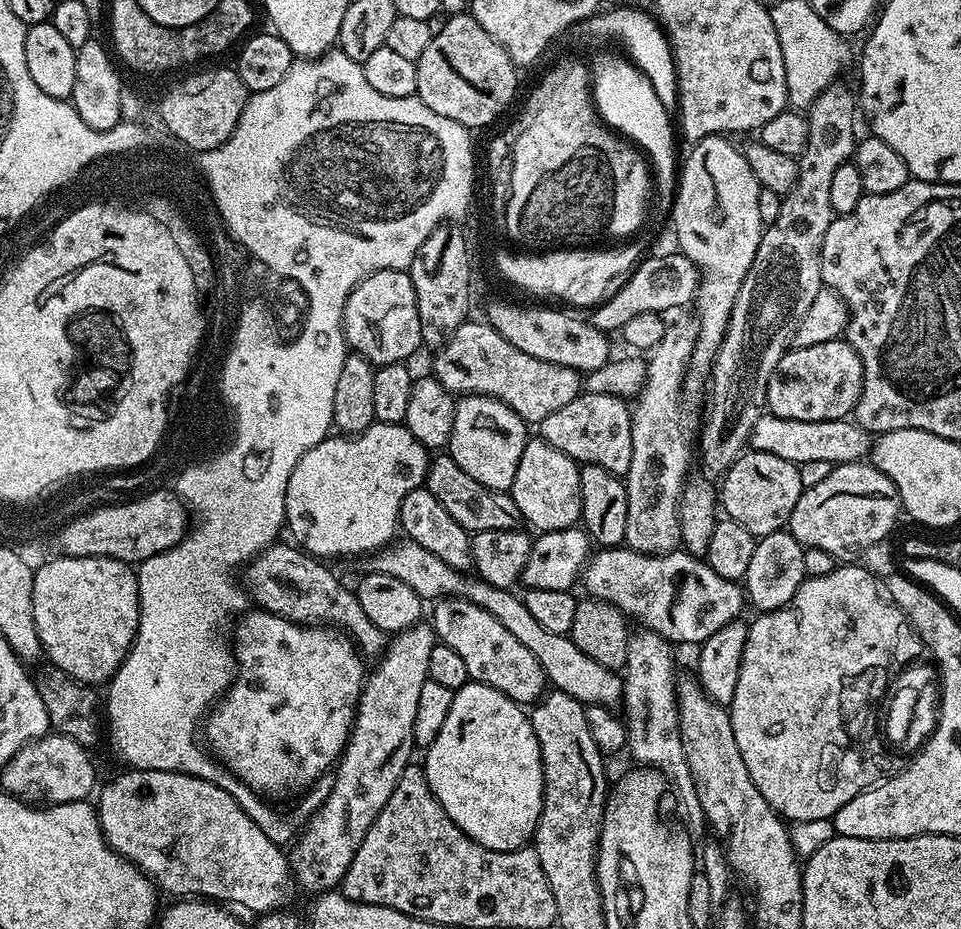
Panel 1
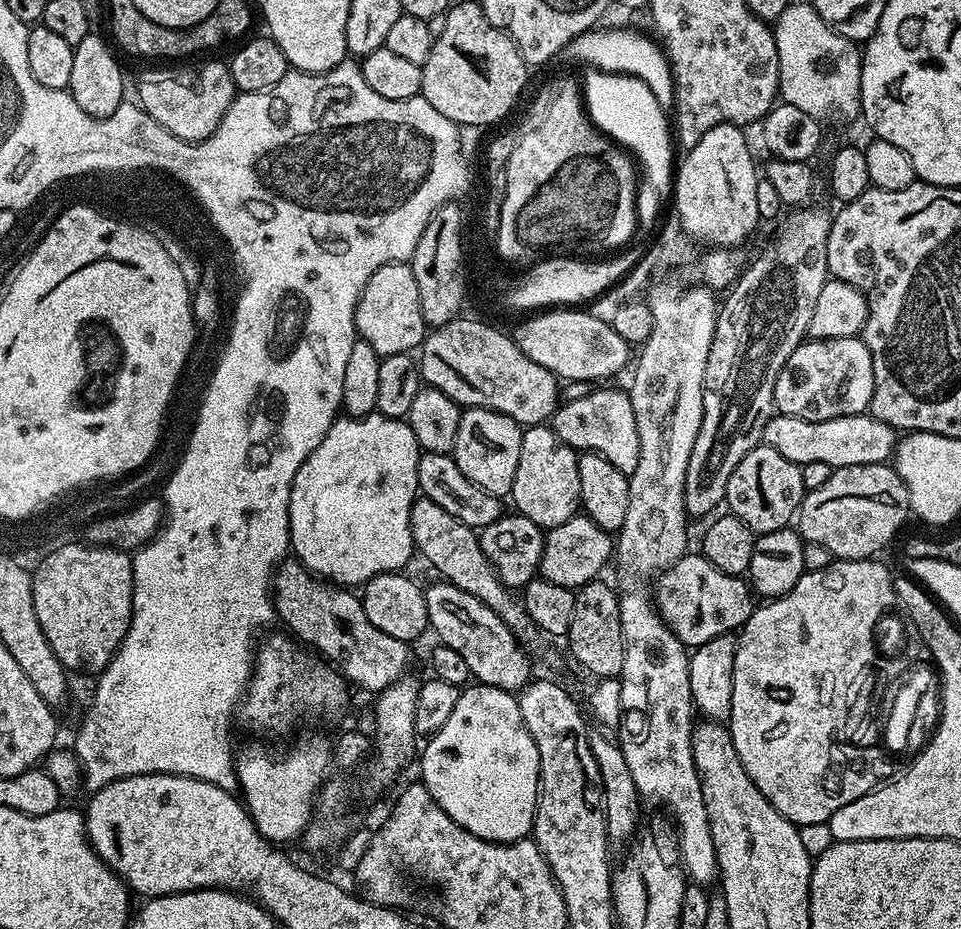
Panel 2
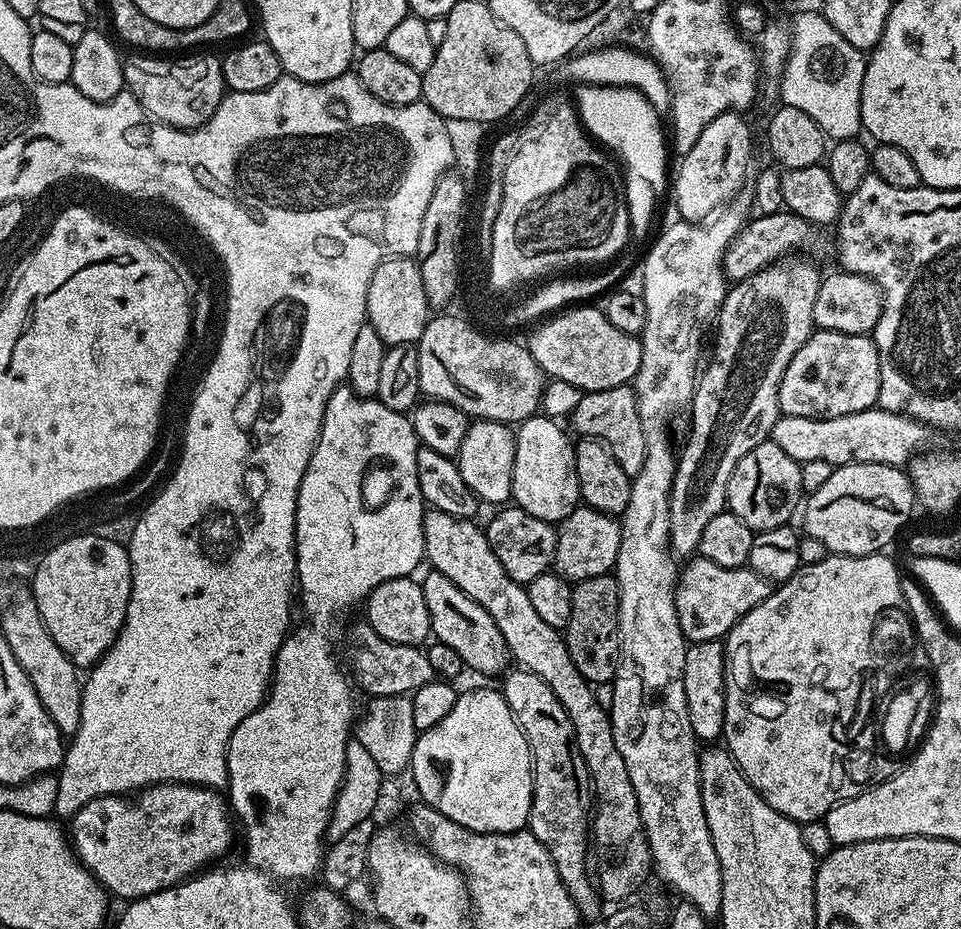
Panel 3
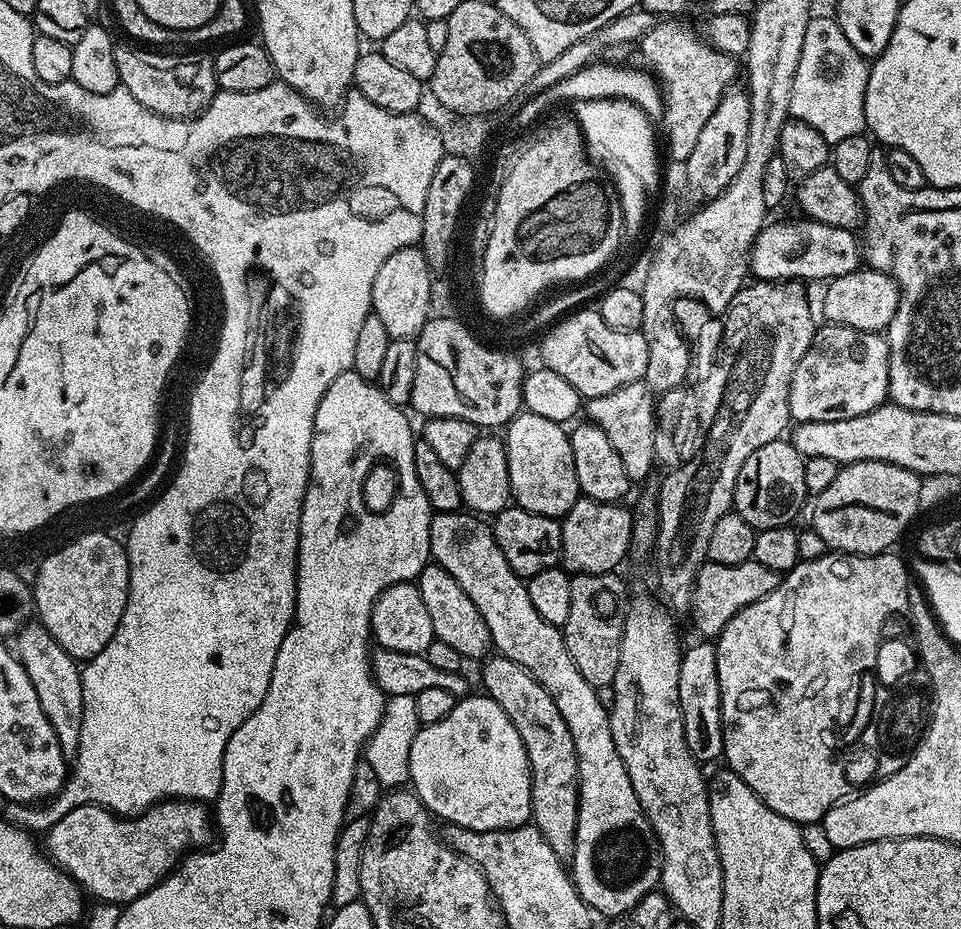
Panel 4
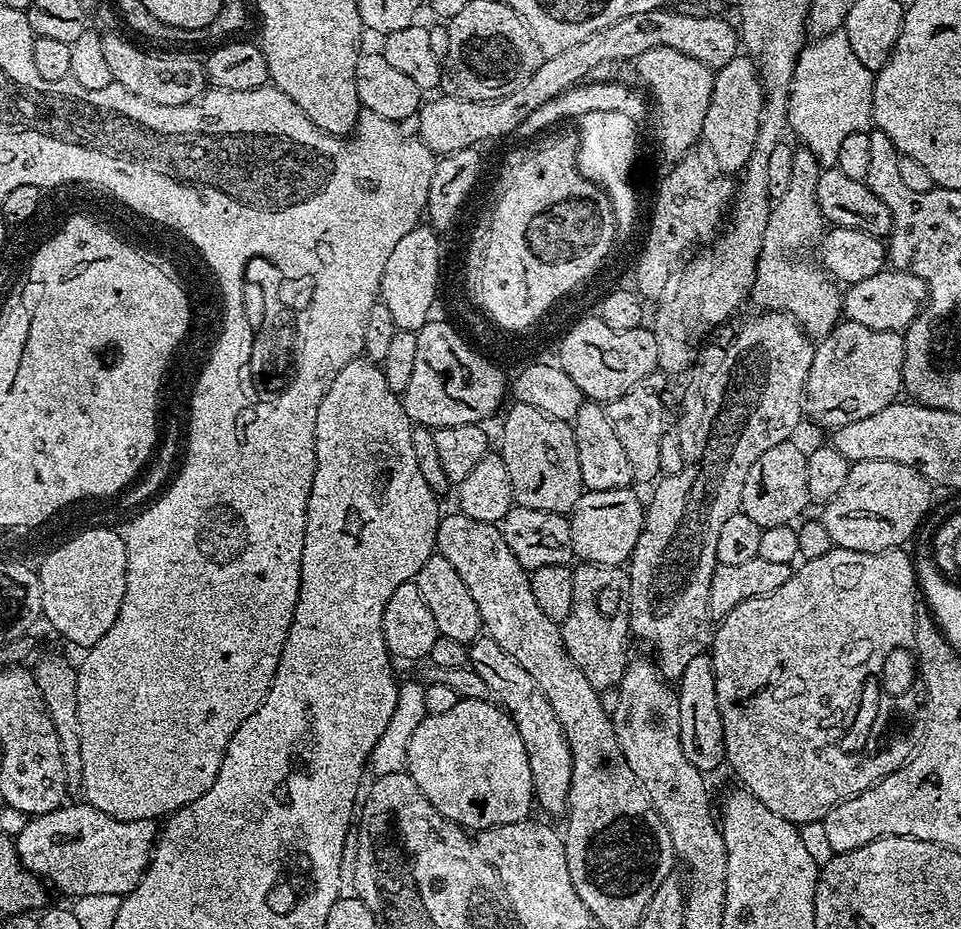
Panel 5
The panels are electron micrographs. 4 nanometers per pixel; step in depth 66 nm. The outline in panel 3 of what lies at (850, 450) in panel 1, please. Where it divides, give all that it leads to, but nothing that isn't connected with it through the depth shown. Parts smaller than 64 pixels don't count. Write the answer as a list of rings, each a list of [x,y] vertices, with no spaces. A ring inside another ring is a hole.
[[[867,408],[854,414],[835,416],[825,420],[780,415],[774,422],[770,438],[790,458],[806,462],[830,462],[842,464],[891,464],[904,466],[917,454],[923,453],[934,436],[927,424],[911,420],[909,416],[887,412],[885,408]],[[928,444],[928,445],[927,445]]]

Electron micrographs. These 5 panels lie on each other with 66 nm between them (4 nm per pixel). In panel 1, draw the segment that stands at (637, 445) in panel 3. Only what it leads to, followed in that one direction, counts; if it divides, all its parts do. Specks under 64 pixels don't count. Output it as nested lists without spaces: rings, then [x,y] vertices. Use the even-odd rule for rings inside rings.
[[[581,391],[562,410],[546,414],[538,425],[539,439],[550,442],[554,450],[562,450],[570,459],[583,466],[593,464],[610,470],[610,474],[627,477],[630,470],[630,454],[634,451],[632,441],[632,408],[627,399],[610,393],[588,393]]]

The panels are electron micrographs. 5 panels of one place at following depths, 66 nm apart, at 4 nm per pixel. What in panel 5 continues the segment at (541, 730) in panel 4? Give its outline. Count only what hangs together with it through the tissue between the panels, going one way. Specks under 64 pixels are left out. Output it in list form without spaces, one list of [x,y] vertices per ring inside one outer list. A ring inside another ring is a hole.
[[[481,634],[468,645],[468,663],[486,681],[489,693],[497,696],[499,707],[507,712],[514,726],[518,726],[518,734],[522,734],[522,746],[526,746],[526,758],[530,762],[535,803],[548,812],[567,813],[572,755],[558,716],[554,714],[554,706],[550,706],[546,694],[542,694],[538,682],[534,682],[534,678],[530,678],[530,674],[526,674],[520,663],[506,654],[492,636]]]

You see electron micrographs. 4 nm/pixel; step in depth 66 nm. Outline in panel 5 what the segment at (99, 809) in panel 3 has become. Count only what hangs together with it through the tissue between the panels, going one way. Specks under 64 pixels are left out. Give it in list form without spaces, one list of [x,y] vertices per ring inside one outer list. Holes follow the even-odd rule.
[[[68,802],[50,814],[31,817],[22,834],[14,839],[16,853],[24,870],[33,872],[53,889],[56,887],[58,891],[65,892],[69,898],[90,894],[114,894],[123,898],[140,885],[152,861],[158,839],[158,824],[155,820],[115,820],[110,818],[110,814],[102,814],[102,810],[93,808],[87,802]]]

